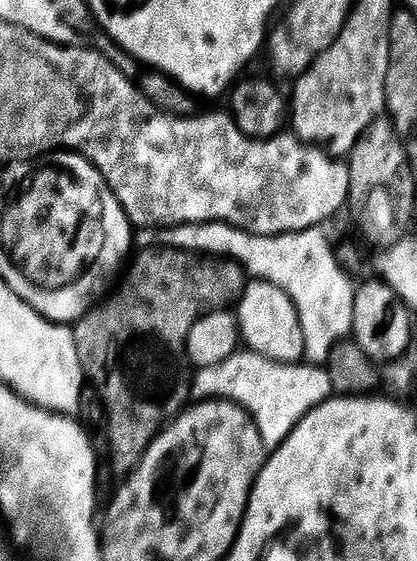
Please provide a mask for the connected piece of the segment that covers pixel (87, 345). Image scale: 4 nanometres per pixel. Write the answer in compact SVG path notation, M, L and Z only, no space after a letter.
M146 248L137 251L135 256L119 281L120 289L118 284L107 299L97 303L91 312L86 313L74 325L84 375L91 387L93 384L100 391L100 400L108 411L110 456L120 456L120 460L143 456L153 438L184 411L190 400L186 376L184 380L190 330L211 312L231 309L244 295L246 287L245 269L235 260L205 256L181 248Z

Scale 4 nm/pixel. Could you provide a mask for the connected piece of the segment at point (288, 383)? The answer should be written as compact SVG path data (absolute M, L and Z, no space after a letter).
M237 354L226 358L226 362L218 362L218 366L199 369L195 373L197 376L193 380L191 377L190 392L196 398L203 398L205 400L219 398L240 405L252 417L252 421L255 422L265 449L275 450L296 429L298 422L302 422L302 418L306 418L306 414L310 414L318 405L324 404L329 400L333 395L332 383L330 382L327 371L323 367L304 368L305 366L278 364L267 360L264 356L257 356L255 354L247 355Z

